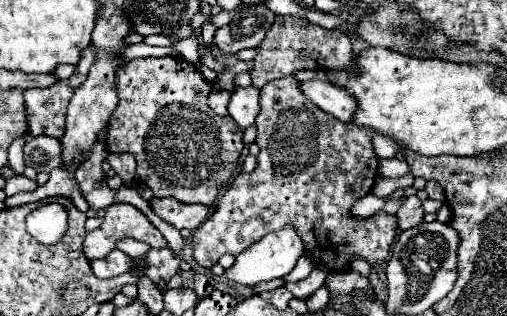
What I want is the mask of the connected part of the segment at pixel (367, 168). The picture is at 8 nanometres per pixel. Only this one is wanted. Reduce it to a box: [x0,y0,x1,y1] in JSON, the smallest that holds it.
[194,76,396,272]

